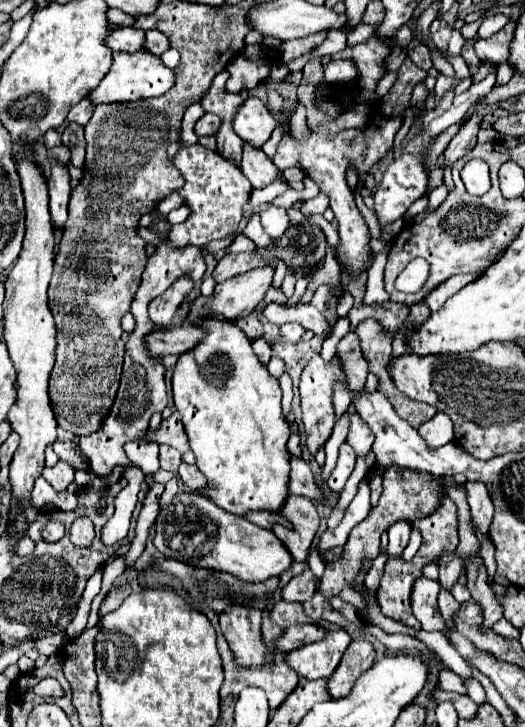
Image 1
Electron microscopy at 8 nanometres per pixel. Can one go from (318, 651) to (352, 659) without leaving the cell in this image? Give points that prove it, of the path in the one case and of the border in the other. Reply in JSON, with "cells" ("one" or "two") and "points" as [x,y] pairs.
{"cells":"two","points":[[328,679],[329,676],[337,669],[339,662],[342,661],[343,654],[345,653],[345,650],[347,650],[347,648],[351,645],[352,640]]}

